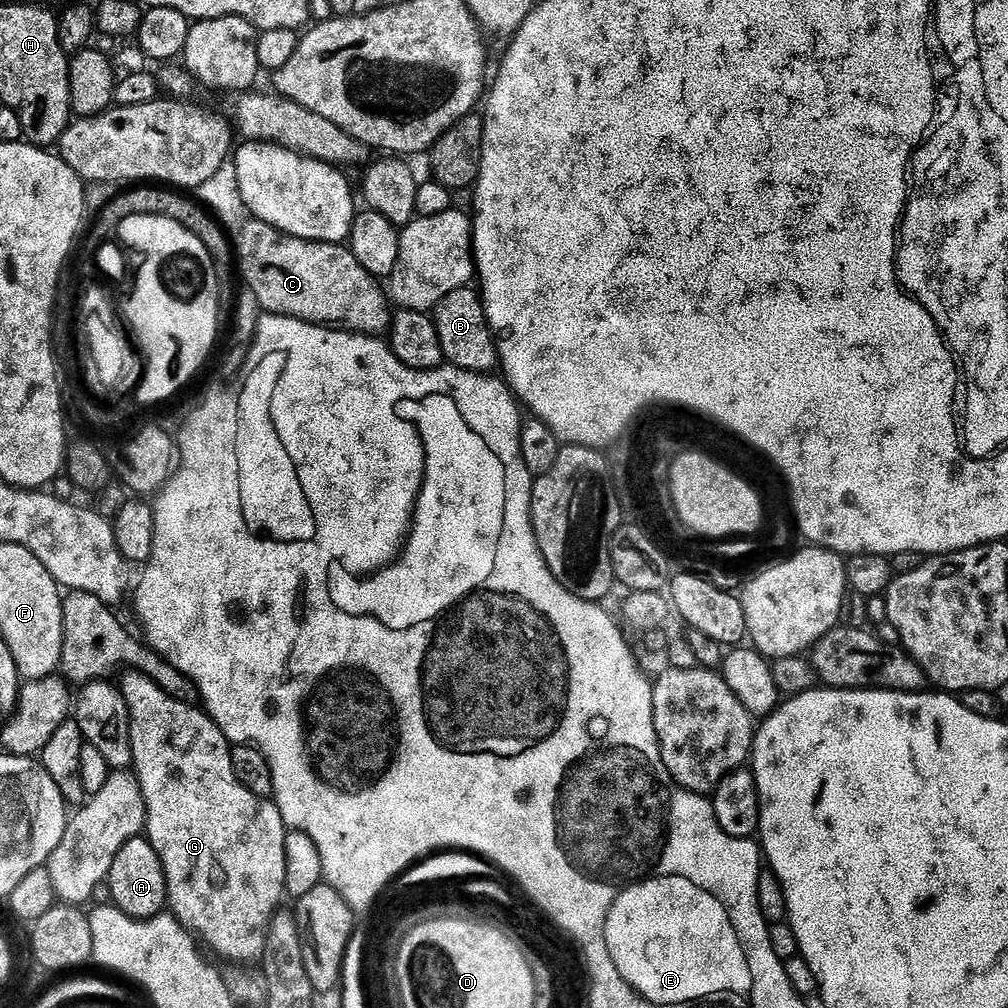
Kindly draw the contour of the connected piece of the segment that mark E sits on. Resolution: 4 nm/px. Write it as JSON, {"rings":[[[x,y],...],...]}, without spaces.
{"rings":[[[652,880],[652,884],[640,884],[640,888],[624,892],[620,904],[612,908],[612,920],[608,920],[608,944],[612,944],[612,956],[624,972],[624,980],[632,980],[656,1004],[692,1004],[700,996],[712,1000],[712,992],[724,992],[724,988],[740,992],[740,972],[748,972],[748,948],[740,948],[744,940],[740,940],[736,924],[728,924],[724,908],[712,896],[704,896],[700,888],[692,888],[688,880]]]}

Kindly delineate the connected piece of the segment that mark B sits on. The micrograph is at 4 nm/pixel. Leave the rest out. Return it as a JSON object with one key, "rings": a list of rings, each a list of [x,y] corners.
{"rings":[[[475,287],[459,288],[454,290],[454,294],[446,294],[446,298],[436,304],[434,319],[444,359],[451,367],[458,368],[461,372],[481,374],[491,373],[491,368],[497,367],[496,337],[488,325],[481,293]]]}

